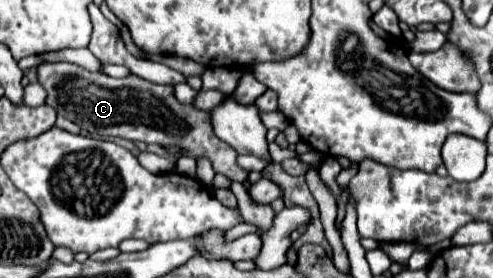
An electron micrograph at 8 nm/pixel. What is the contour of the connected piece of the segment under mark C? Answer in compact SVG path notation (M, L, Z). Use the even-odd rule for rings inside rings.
M41 63L37 67L37 75L41 87L47 91L45 103L53 107L57 115L77 123L83 131L93 131L93 135L101 137L155 143L165 149L175 147L181 157L193 157L195 161L201 157L209 159L217 173L223 173L233 181L247 181L247 171L241 169L239 177L239 167L235 163L237 151L215 135L211 113L193 105L179 103L177 107L173 85L157 85L137 75L113 79L101 71L87 71L75 63Z

